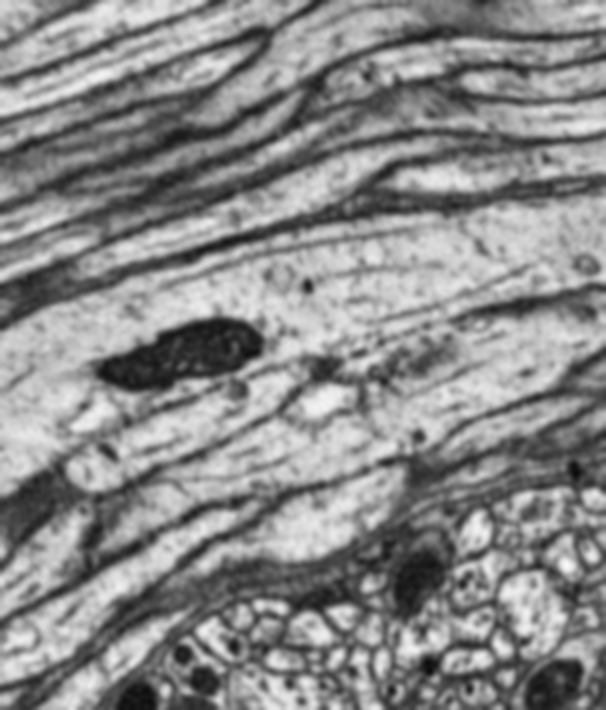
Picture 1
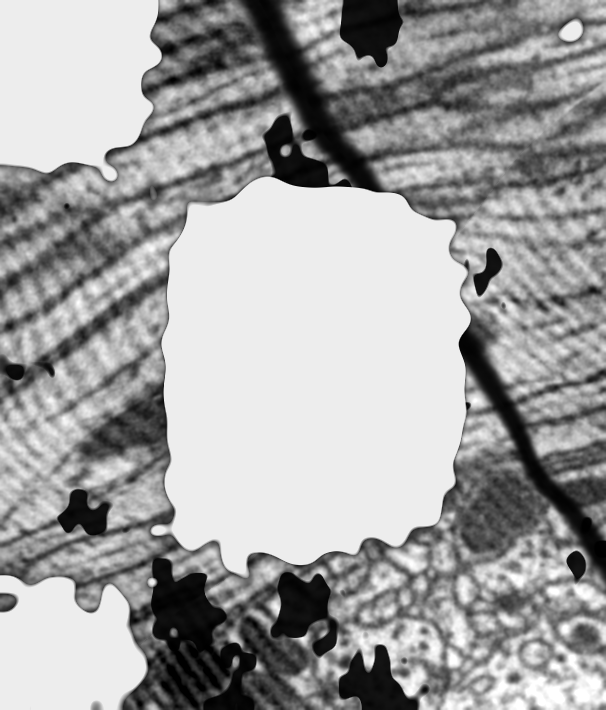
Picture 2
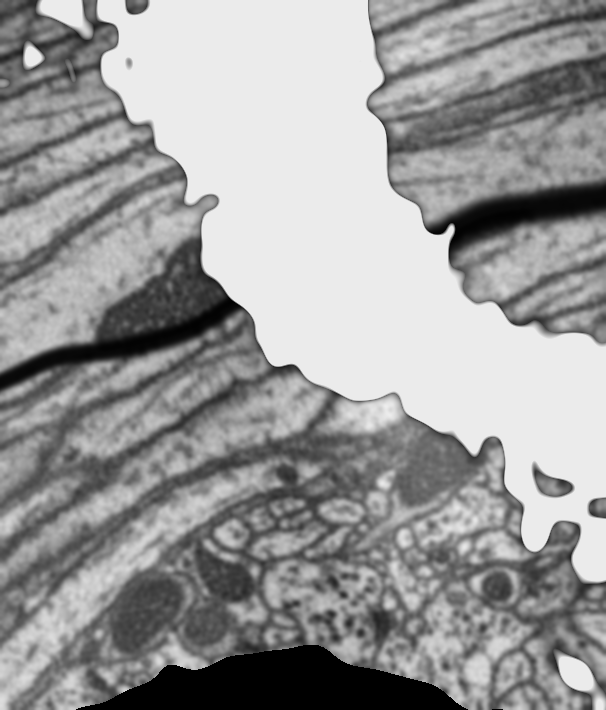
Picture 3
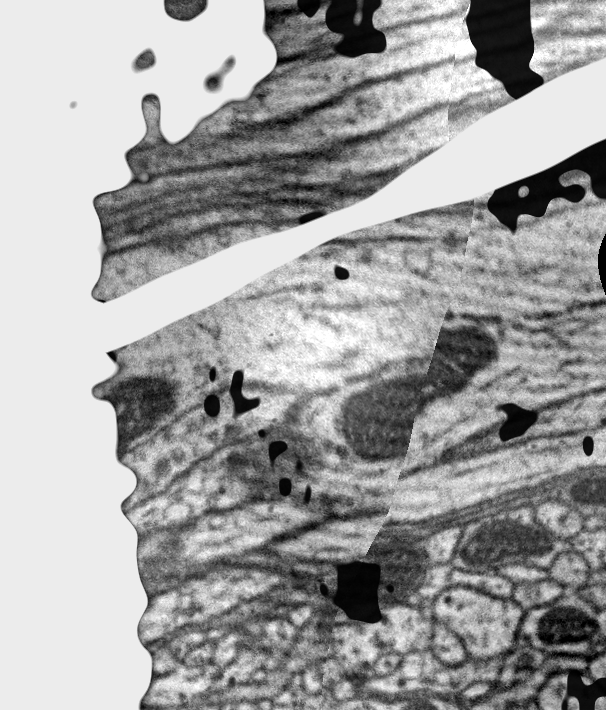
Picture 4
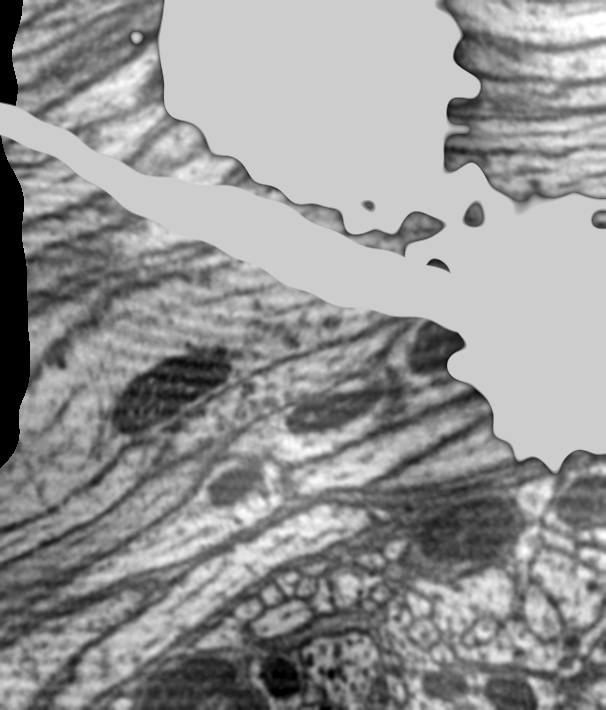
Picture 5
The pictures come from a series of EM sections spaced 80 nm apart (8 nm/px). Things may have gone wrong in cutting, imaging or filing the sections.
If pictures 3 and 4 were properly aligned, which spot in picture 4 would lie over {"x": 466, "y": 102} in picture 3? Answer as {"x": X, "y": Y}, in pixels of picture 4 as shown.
{"x": 367, "y": 184}

